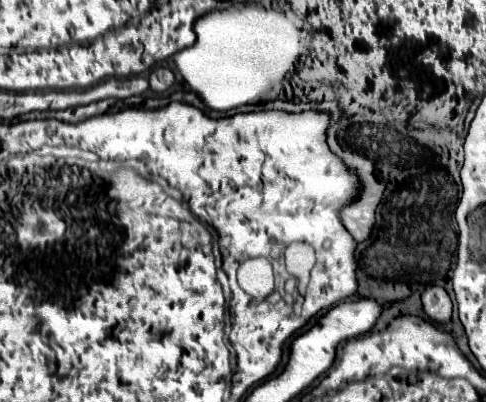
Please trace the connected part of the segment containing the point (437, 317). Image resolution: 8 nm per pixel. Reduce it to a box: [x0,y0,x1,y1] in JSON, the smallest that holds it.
[421,286,451,324]

